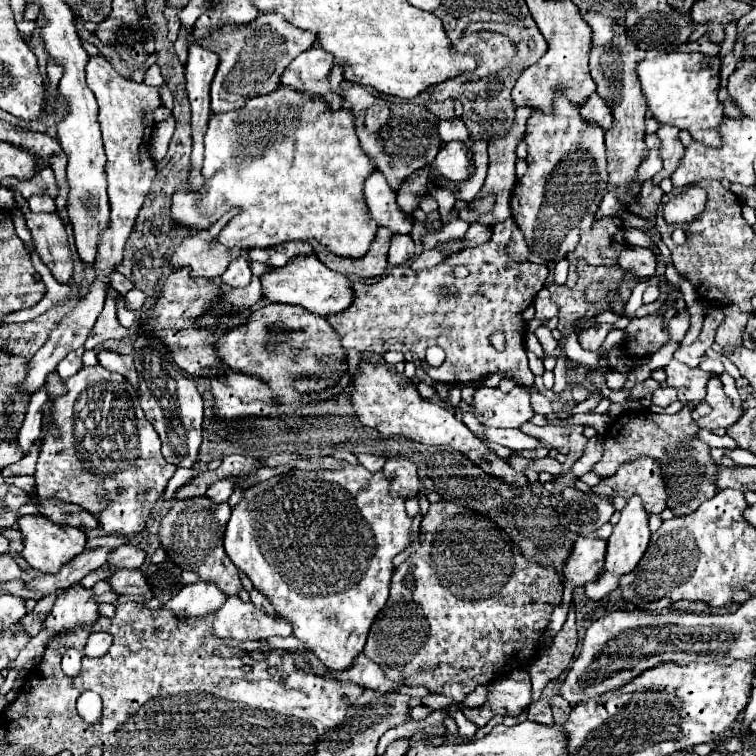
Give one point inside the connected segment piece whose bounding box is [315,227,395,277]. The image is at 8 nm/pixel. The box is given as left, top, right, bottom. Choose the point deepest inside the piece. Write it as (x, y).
(373, 264)

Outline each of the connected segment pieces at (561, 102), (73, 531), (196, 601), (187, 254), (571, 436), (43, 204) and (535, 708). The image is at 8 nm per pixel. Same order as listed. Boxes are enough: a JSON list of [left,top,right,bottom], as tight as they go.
[[511,91,607,263],[19,515,87,573],[163,581,225,619],[171,209,243,277],[535,425,587,481],[31,195,57,211],[527,699,553,725]]

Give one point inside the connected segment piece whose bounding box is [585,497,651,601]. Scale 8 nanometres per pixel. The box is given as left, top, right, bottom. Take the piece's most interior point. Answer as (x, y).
(630, 537)

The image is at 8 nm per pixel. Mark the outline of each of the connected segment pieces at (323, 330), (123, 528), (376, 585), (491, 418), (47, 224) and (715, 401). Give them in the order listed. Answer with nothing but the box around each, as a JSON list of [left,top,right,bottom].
[[217,303,345,409],[35,365,175,535],[223,463,411,669],[471,385,535,427],[15,193,73,283],[697,373,745,429]]

